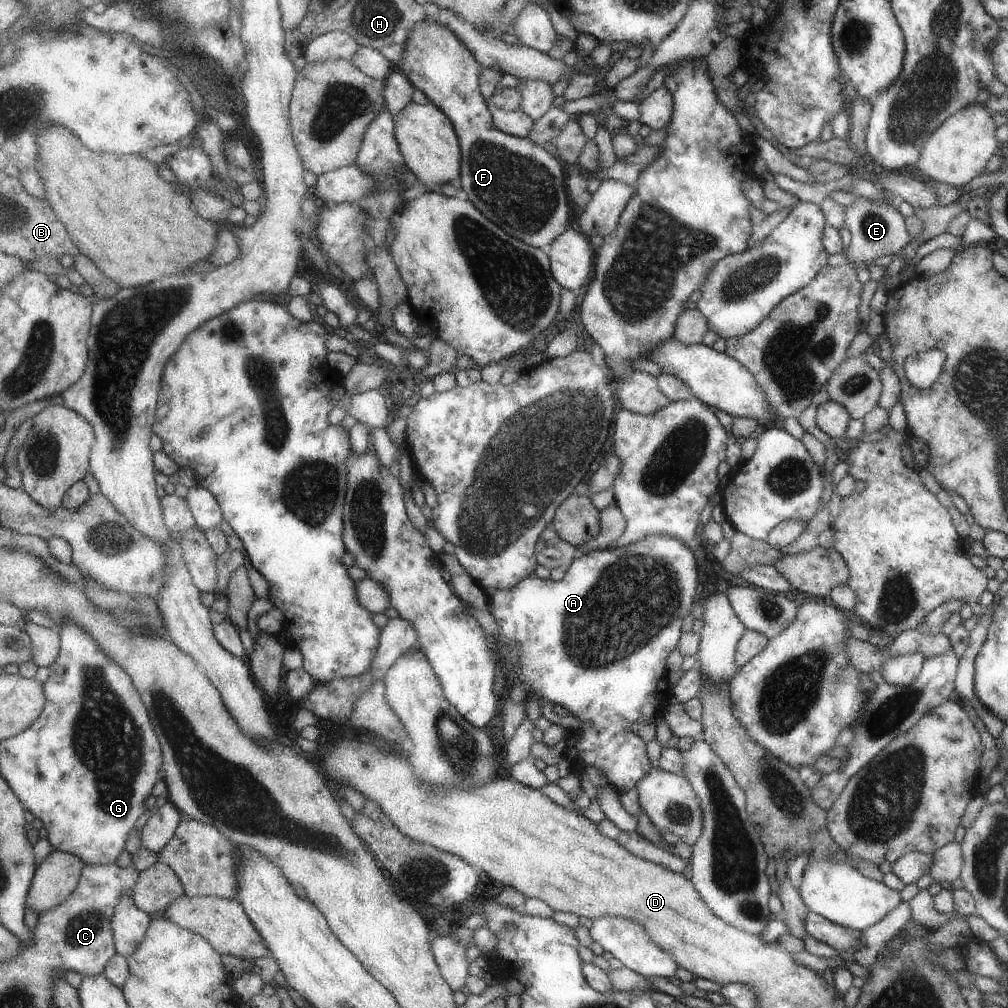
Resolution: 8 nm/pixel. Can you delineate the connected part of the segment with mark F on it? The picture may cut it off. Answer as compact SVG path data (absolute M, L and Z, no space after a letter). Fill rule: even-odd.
M429 18L429 21L421 21L414 26L399 66L405 70L415 88L419 88L429 102L437 105L454 123L462 147L462 174L457 183L462 194L511 236L534 247L553 244L569 228L571 216L565 169L549 149L536 145L531 139L507 134L495 126L494 114L487 108L480 89L480 74L484 66L476 60L471 50L451 29Z

